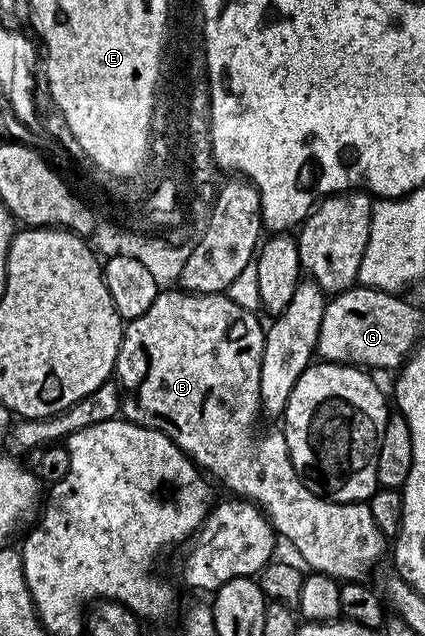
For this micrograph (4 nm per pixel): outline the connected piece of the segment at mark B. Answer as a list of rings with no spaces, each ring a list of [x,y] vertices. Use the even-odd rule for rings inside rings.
[[[175,288],[175,290],[163,289],[156,296],[156,300],[152,300],[152,308],[148,308],[148,312],[144,312],[144,316],[129,319],[122,331],[122,343],[120,344],[116,367],[117,381],[124,391],[122,394],[122,414],[127,422],[136,422],[140,426],[147,426],[167,434],[198,465],[198,469],[209,475],[215,483],[223,482],[234,493],[231,495],[244,496],[245,501],[253,502],[269,518],[270,525],[274,527],[275,535],[279,539],[287,538],[294,545],[295,552],[310,565],[309,569],[311,571],[327,574],[329,578],[339,579],[343,583],[365,579],[365,574],[381,560],[382,553],[385,550],[387,553],[388,550],[387,539],[380,532],[380,528],[376,528],[376,520],[372,520],[369,505],[365,502],[332,502],[329,498],[321,498],[318,494],[313,494],[292,464],[285,433],[266,434],[263,438],[258,438],[257,432],[254,431],[254,425],[257,424],[258,418],[260,419],[262,409],[260,364],[264,356],[264,340],[266,339],[263,323],[258,323],[258,316],[255,311],[245,310],[234,303],[225,293],[192,294],[181,288]]]

